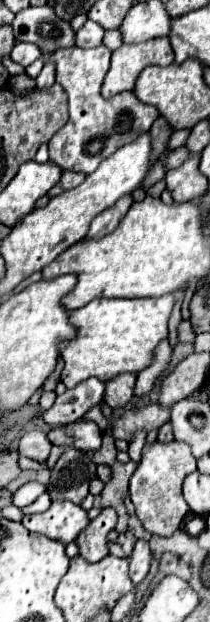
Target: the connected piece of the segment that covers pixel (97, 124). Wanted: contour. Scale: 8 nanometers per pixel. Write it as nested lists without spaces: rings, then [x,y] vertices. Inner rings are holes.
[[[97,46],[89,50],[57,50],[51,58],[57,70],[55,82],[63,86],[69,98],[69,120],[49,140],[49,160],[61,170],[91,174],[93,170],[97,170],[103,158],[113,154],[117,148],[133,142],[141,132],[147,132],[159,112],[155,106],[143,104],[133,94],[133,90],[121,92],[113,98],[101,96],[103,78],[109,70],[111,60],[111,50],[107,46]]]

